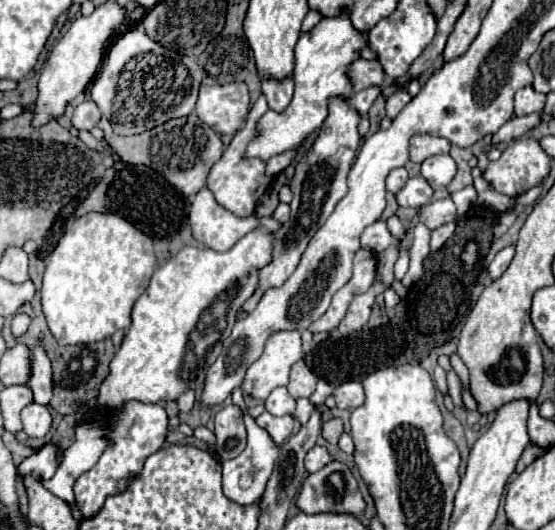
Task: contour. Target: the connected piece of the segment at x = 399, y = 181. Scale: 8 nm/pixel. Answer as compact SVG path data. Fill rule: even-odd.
M394 168L394 170L388 174L386 188L388 188L390 192L396 194L396 192L406 184L406 180L408 180L408 172L406 172L406 168Z

